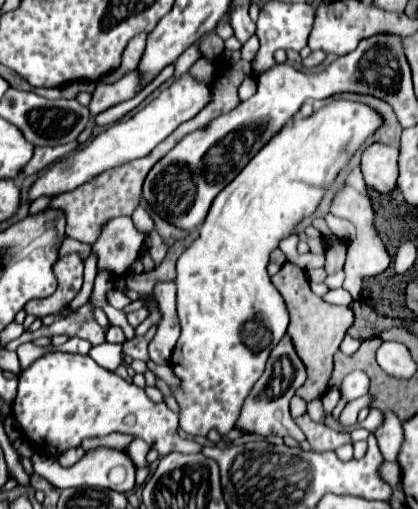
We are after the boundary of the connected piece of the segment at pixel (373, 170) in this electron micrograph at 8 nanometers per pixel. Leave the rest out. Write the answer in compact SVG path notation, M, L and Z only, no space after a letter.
M380 142L370 144L360 158L360 168L366 186L384 194L392 192L396 188L396 176L398 176L396 164L398 164L398 148Z

